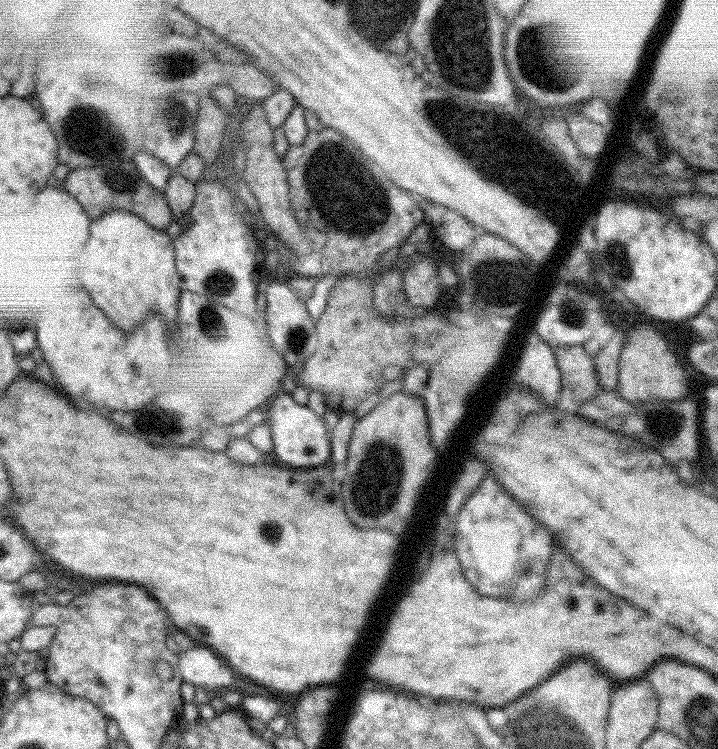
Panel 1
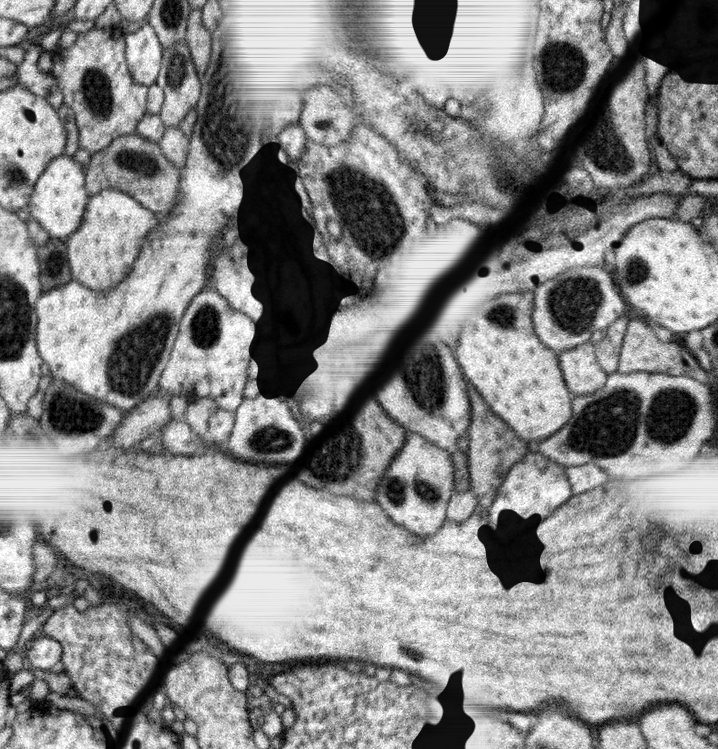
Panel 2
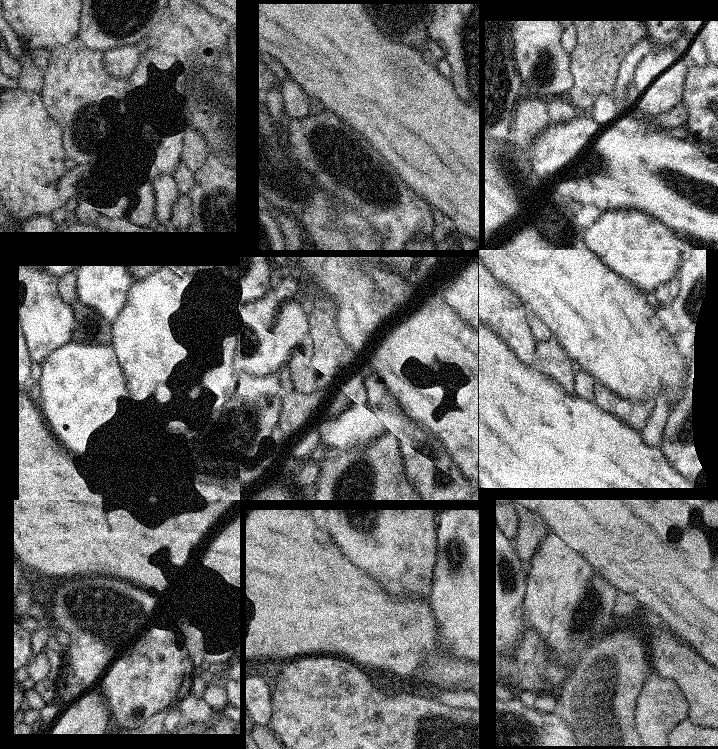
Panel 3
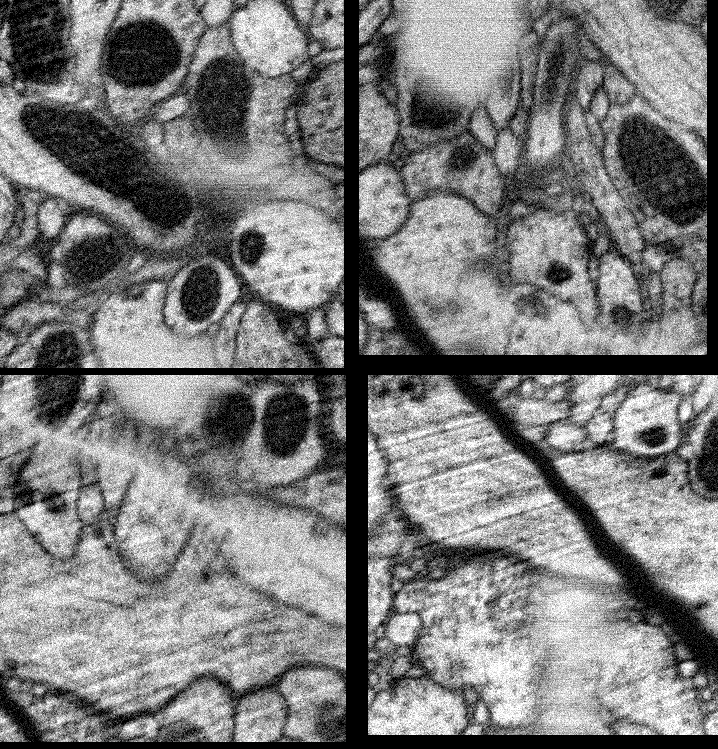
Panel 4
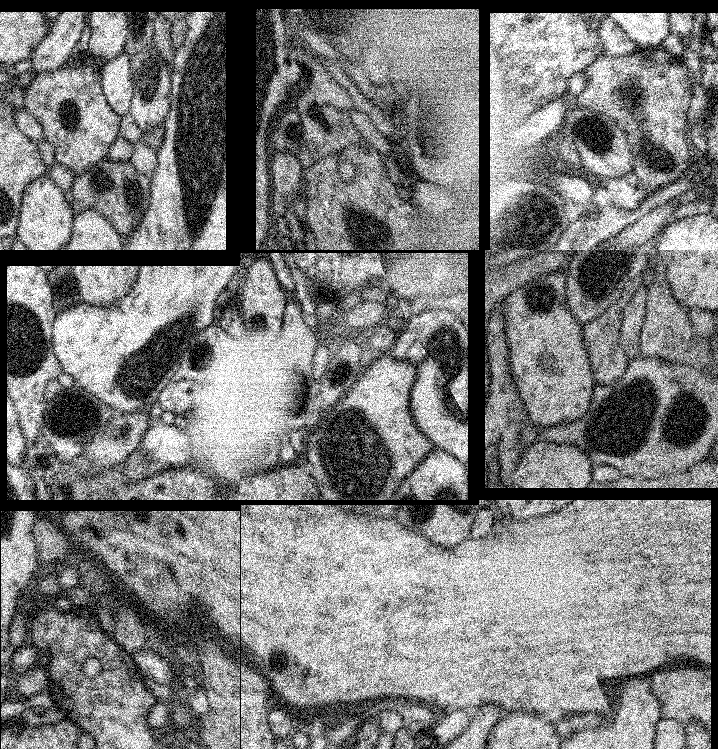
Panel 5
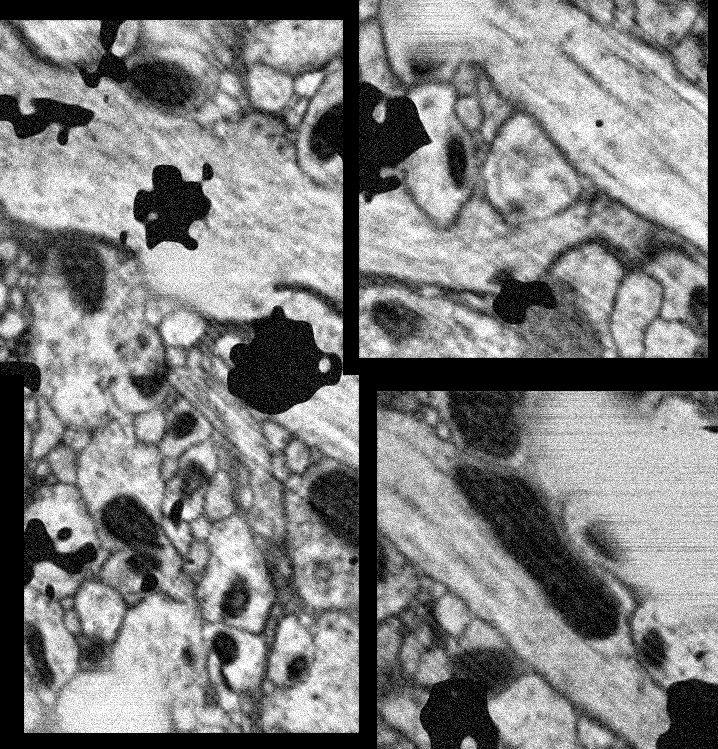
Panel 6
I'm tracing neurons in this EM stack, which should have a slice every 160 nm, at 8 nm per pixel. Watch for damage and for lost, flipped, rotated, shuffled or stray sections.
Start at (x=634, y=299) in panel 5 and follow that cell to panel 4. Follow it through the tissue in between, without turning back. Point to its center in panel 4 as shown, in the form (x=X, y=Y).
(x=225, y=344)

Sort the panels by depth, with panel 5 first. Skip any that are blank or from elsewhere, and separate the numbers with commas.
5, 2, 4, 1, 6, 3

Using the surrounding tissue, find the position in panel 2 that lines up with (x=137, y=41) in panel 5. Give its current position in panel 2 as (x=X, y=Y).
(x=164, y=10)

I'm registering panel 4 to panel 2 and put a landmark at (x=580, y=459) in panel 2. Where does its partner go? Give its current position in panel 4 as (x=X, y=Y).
(x=195, y=461)

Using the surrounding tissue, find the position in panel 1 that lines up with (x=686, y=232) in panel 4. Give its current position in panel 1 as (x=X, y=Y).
(x=363, y=253)

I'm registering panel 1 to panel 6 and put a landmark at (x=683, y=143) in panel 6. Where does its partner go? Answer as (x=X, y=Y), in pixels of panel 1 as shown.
(x=674, y=530)

